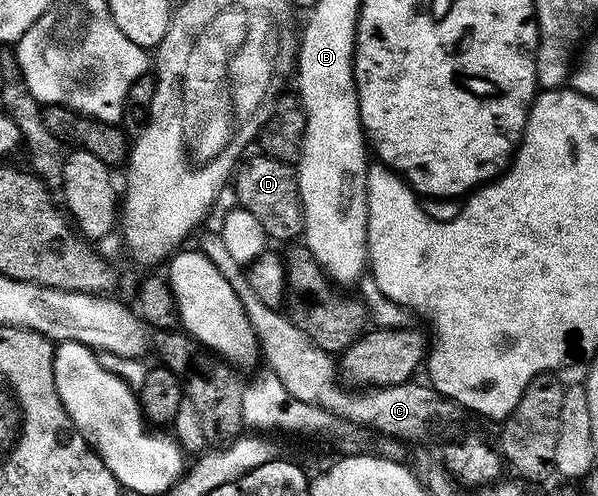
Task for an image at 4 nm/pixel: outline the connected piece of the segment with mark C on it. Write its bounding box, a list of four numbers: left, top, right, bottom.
[198,231,452,442]

